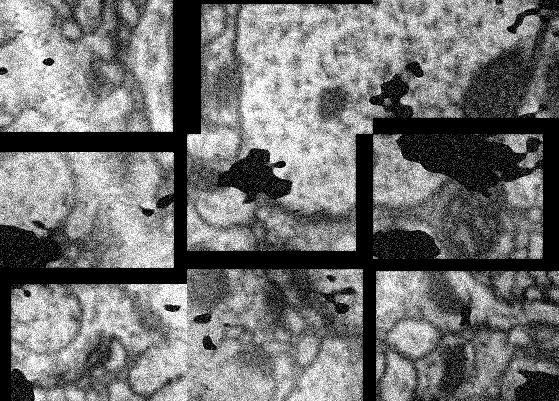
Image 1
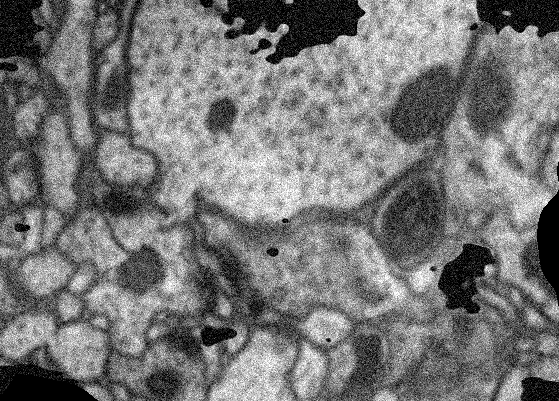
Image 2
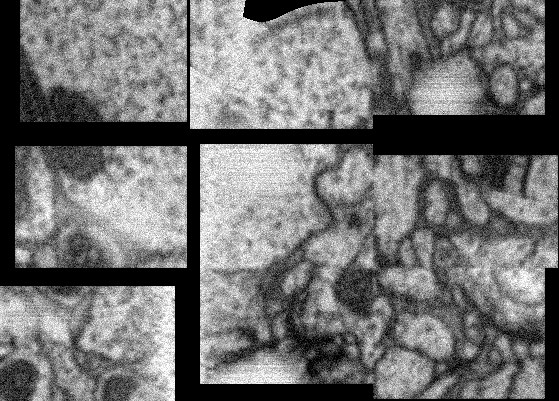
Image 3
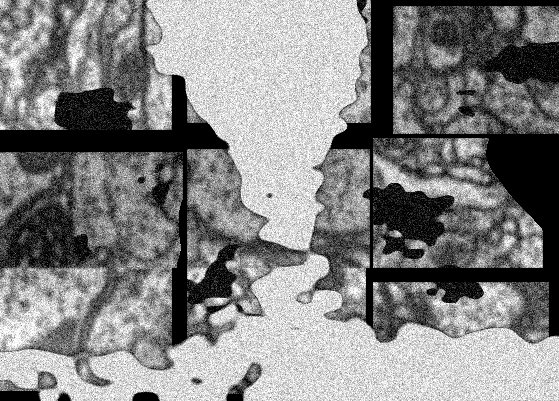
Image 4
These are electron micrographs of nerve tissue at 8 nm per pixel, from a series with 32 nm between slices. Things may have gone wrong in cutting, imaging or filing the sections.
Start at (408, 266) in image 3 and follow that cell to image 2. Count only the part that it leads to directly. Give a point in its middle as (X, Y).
(54, 222)

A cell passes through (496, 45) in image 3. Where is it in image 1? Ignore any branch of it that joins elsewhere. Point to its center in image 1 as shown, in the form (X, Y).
(16, 76)

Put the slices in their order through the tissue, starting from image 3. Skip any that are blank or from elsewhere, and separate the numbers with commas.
3, 2, 1, 4

